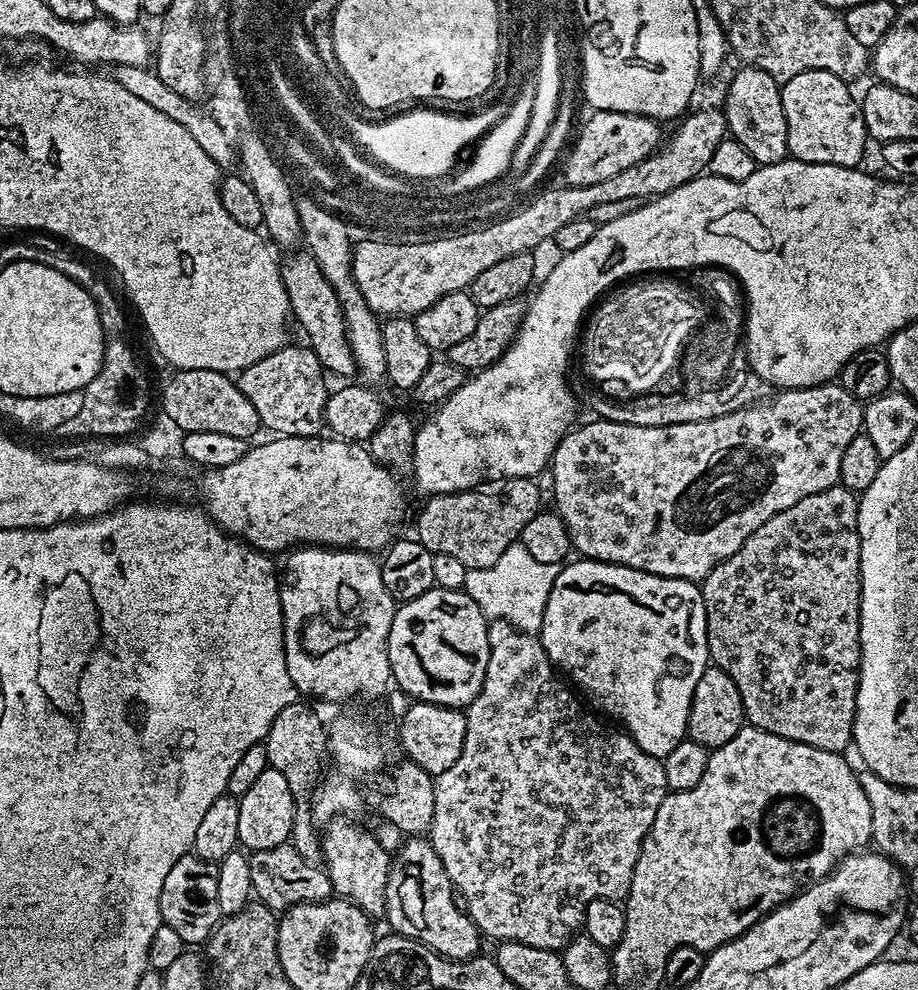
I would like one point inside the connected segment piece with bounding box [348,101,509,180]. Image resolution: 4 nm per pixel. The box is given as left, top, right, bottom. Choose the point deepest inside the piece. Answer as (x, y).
(423, 144)

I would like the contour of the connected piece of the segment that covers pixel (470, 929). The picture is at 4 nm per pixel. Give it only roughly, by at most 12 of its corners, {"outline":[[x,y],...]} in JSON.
{"outline":[[431,839],[395,850],[383,919],[447,960],[482,933]]}

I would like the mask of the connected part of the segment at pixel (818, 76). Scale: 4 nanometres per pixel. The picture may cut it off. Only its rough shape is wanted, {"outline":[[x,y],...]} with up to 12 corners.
{"outline":[[826,70],[780,84],[788,156],[855,169],[860,100]]}

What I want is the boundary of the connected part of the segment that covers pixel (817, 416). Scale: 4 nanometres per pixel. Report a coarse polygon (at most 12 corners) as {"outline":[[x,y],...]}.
{"outline":[[838,382],[592,418],[550,461],[581,557],[702,582],[837,487]]}

